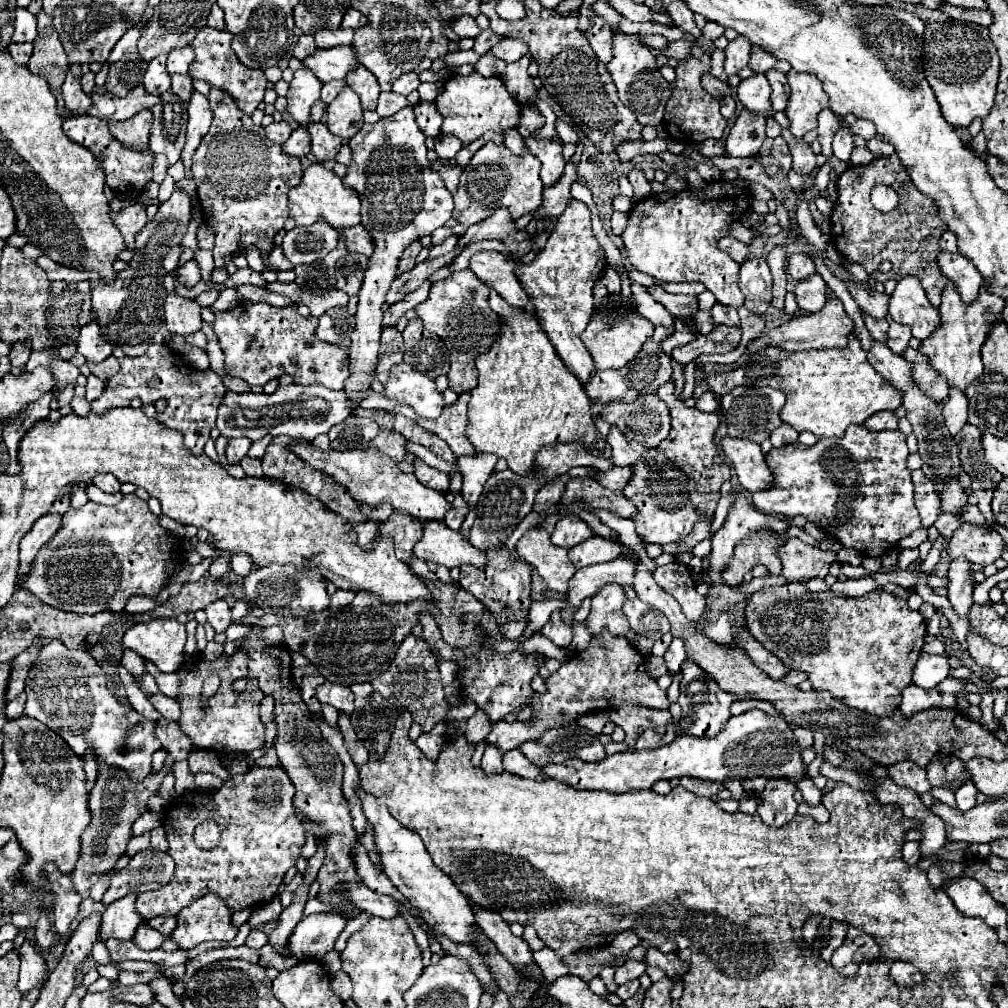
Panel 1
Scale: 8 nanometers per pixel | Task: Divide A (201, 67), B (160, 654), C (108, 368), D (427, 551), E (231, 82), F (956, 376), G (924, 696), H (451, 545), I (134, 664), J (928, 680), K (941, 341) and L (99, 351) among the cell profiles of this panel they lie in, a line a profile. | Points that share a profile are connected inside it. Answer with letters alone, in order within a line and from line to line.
A E
B
C
D H
F K
G
I
J
L

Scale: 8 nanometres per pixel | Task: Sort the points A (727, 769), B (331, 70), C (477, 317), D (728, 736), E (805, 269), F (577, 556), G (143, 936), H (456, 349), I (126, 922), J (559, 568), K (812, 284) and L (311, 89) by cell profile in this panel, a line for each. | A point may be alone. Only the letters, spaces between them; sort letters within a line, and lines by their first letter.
A D
B
C H
E
F
G
I
J
K
L

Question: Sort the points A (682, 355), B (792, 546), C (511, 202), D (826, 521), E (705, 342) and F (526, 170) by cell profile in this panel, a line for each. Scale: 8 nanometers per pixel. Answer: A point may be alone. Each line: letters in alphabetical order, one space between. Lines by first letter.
A E
B
C F
D

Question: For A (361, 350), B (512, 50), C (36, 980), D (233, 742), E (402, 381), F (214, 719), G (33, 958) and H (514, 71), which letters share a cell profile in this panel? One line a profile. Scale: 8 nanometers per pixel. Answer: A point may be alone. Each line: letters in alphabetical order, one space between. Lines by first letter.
A
B
C G
D F
E
H

